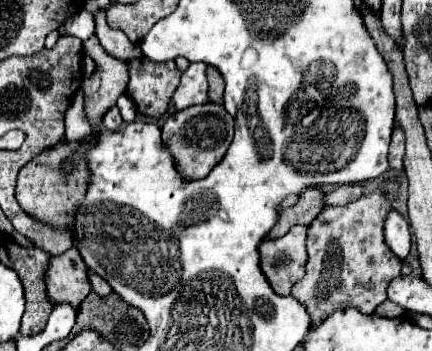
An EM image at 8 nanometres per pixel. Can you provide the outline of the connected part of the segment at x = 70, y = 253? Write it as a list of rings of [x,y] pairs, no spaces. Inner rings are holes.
[[[75,247],[67,249],[61,255],[51,255],[45,275],[47,297],[53,305],[69,303],[77,309],[81,301],[91,293],[91,283],[87,275],[87,265]]]

